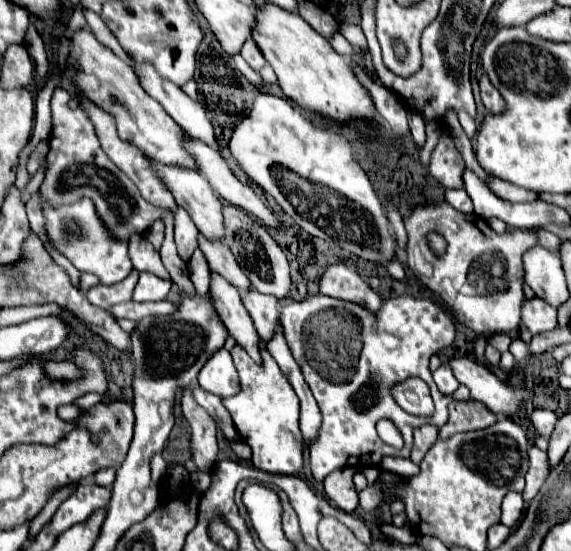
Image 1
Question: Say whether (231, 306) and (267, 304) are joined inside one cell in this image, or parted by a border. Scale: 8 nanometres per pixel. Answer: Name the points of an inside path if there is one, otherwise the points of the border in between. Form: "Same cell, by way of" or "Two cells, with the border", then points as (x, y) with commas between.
Two cells, with the border (242, 293), (241, 300), (243, 306), (249, 311), (249, 316), (253, 319), (253, 324), (261, 340)

